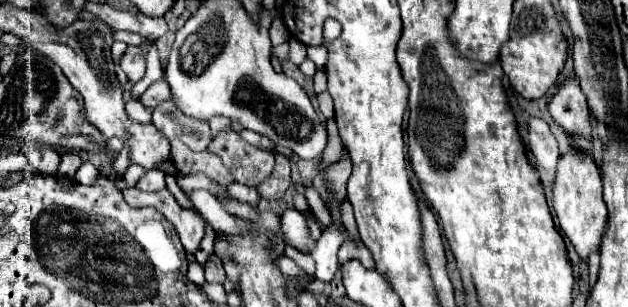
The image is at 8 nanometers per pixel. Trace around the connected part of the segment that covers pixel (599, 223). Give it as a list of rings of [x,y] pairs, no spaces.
[[[574,147],[558,161],[558,171],[556,171],[556,187],[554,187],[554,197],[552,205],[558,217],[558,225],[564,231],[564,235],[570,239],[574,245],[576,253],[580,259],[588,259],[594,251],[600,249],[608,213],[606,213],[606,203],[602,199],[602,179],[598,165],[594,163],[592,157],[578,153]]]

